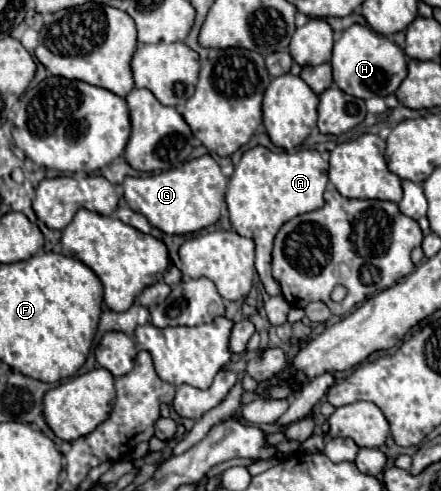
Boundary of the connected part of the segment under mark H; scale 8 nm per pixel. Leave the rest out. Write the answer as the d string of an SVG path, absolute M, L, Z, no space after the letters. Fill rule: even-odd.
M353 25L341 33L341 37L335 41L333 47L331 69L337 87L341 87L341 91L359 99L369 99L375 95L387 97L395 93L407 75L405 53L393 41L371 31L365 25Z

